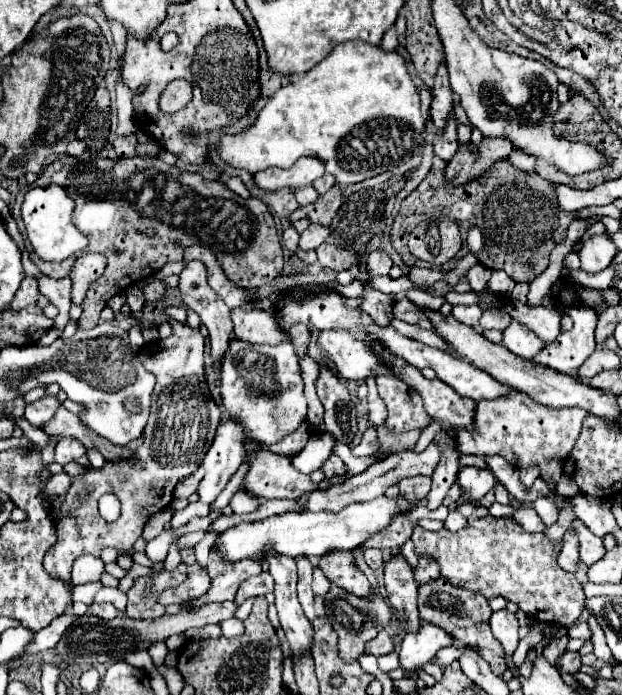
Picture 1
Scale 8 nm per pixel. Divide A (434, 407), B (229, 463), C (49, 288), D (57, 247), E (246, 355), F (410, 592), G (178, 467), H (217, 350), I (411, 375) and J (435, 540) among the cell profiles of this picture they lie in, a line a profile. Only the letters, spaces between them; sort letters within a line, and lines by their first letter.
A I
B
C
D
E
F
G
H
J

